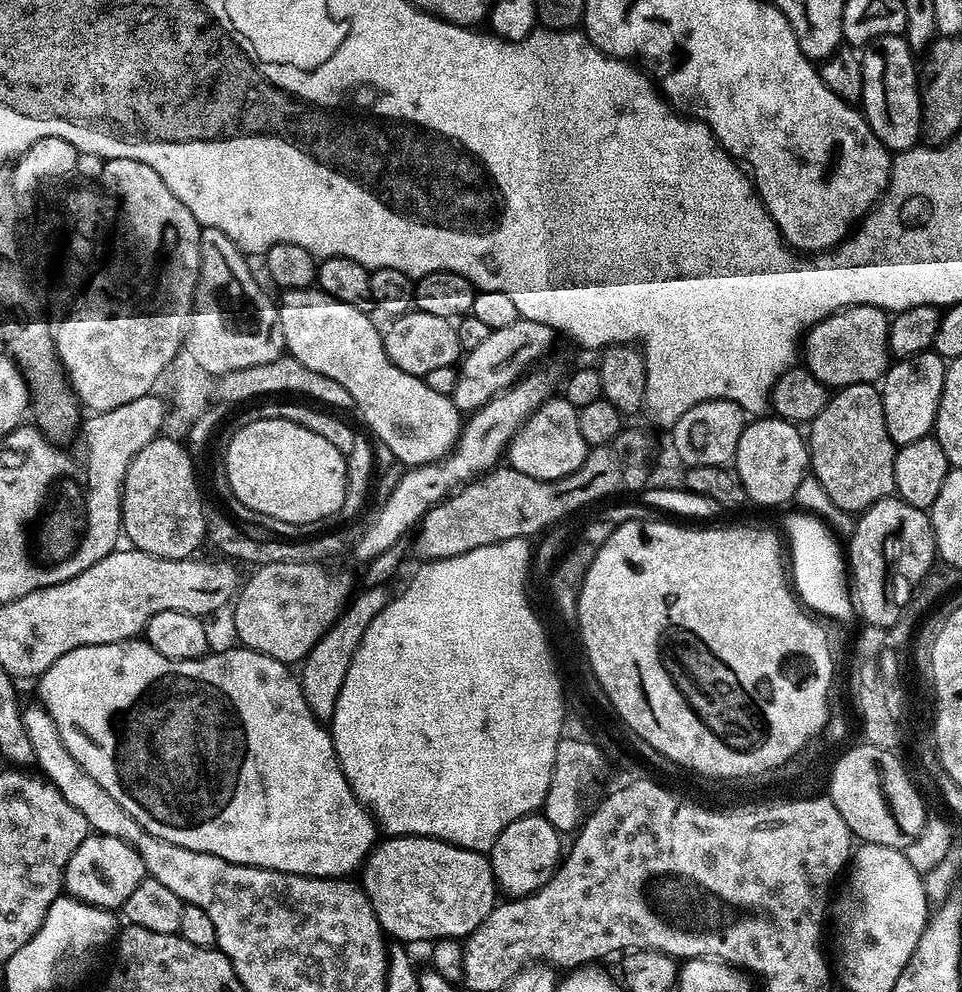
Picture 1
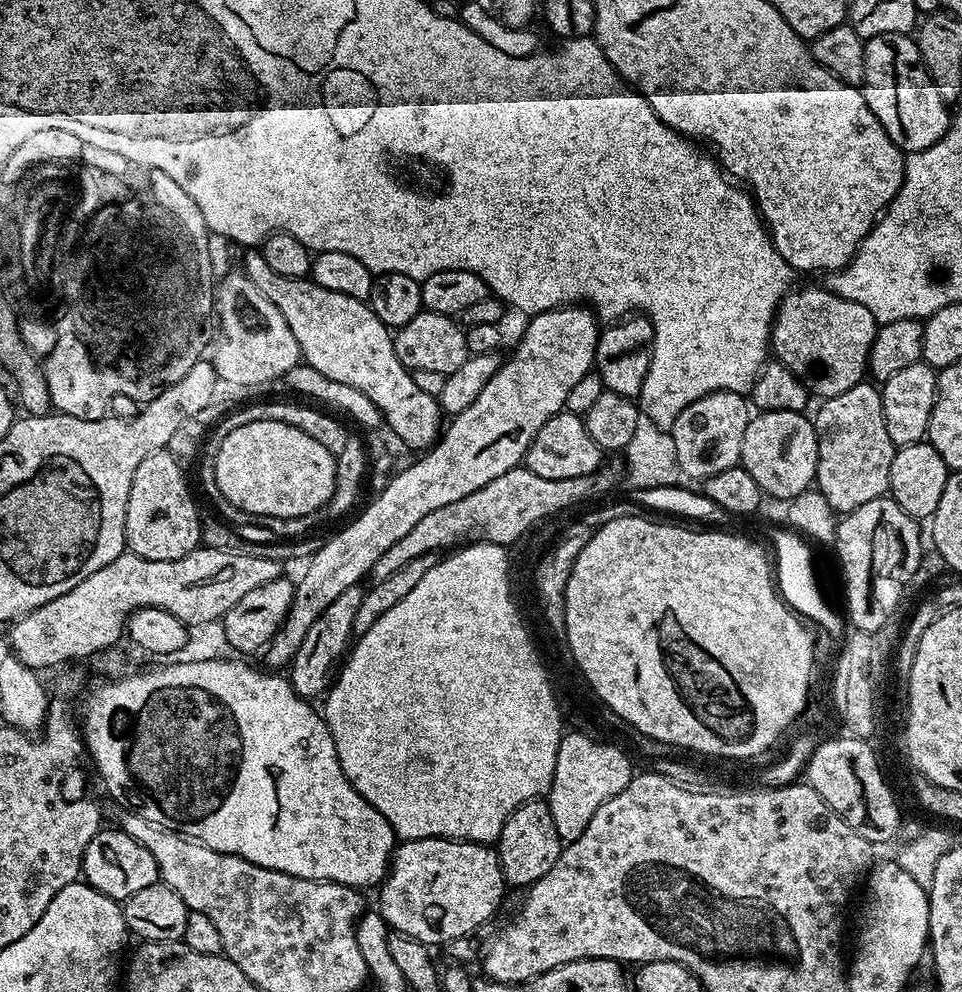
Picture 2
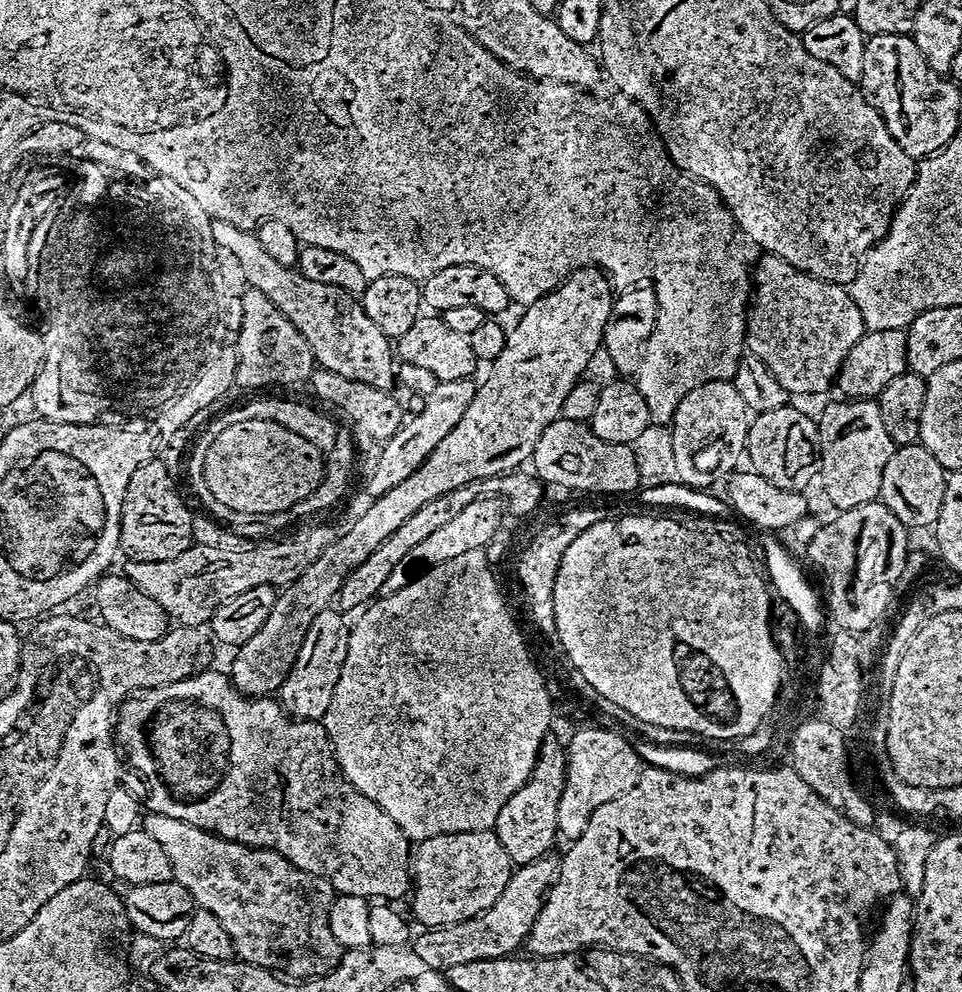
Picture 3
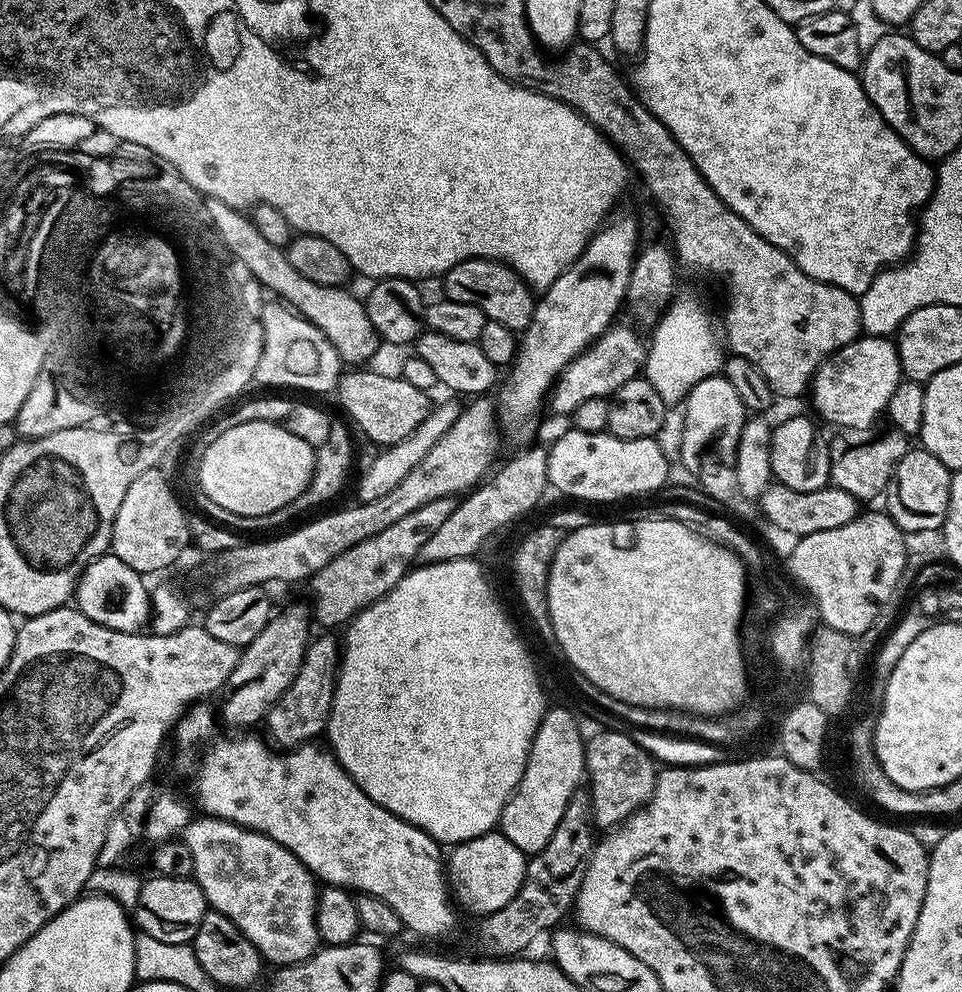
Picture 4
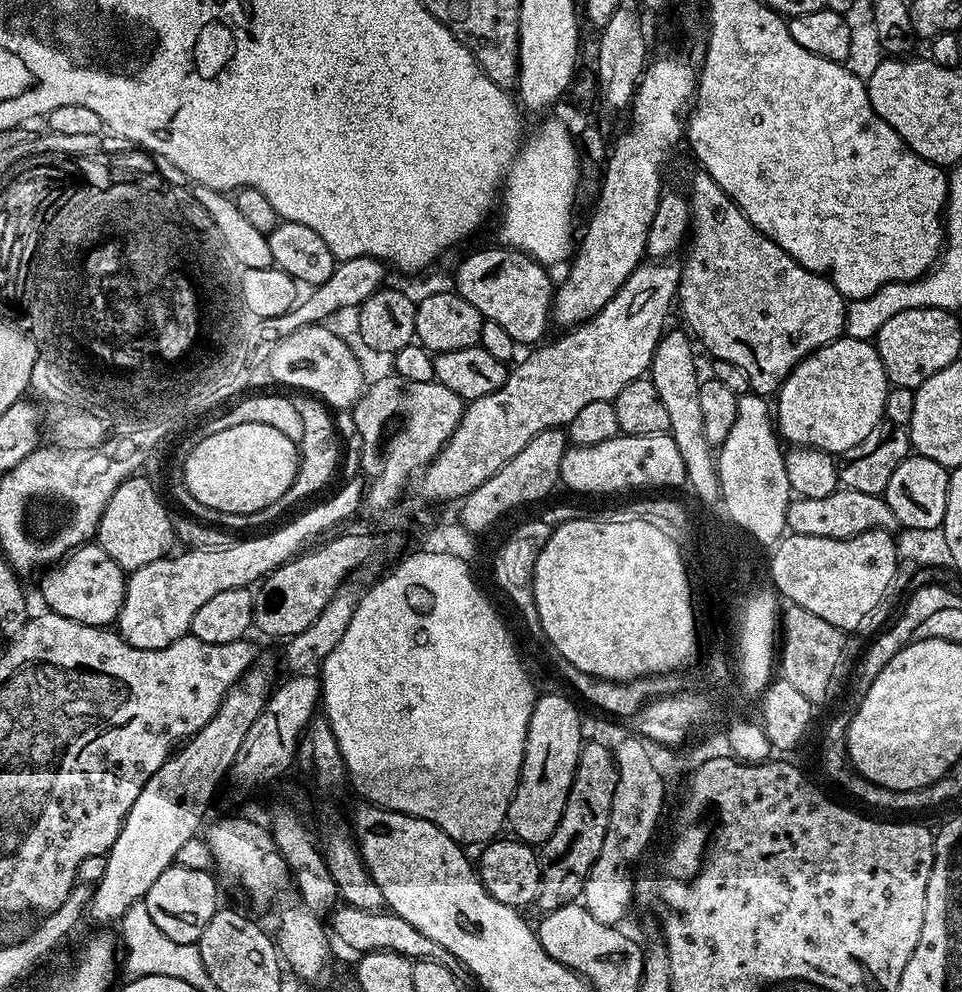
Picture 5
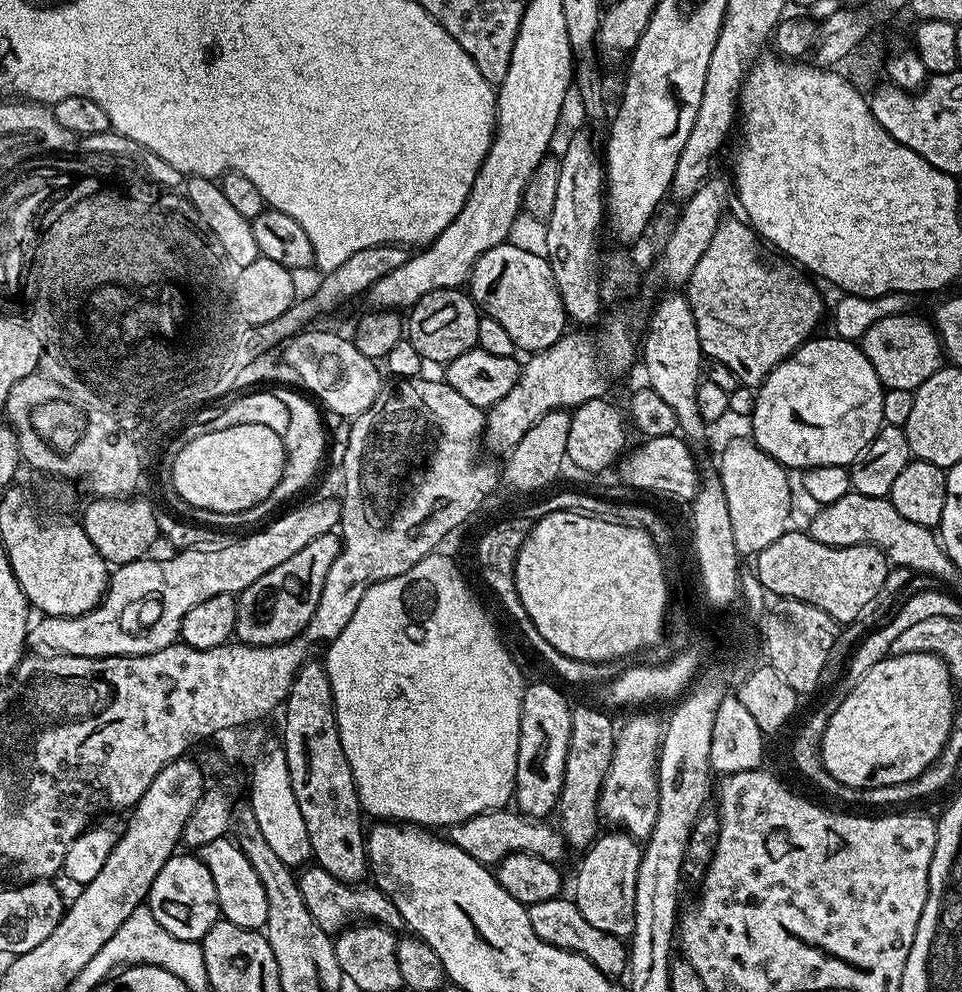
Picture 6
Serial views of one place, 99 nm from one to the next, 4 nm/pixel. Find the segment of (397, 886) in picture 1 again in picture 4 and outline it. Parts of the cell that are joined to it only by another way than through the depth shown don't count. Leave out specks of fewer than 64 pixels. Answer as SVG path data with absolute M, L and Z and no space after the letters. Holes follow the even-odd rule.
M493 830L478 838L470 838L466 842L455 845L449 852L452 853L449 856L447 853L446 856L446 879L451 895L461 909L464 907L468 912L476 912L477 917L487 916L489 912L502 910L502 906L506 906L506 902L510 902L510 898L518 894L524 881L528 860L526 853L518 850L518 846L514 846L514 842L510 842L510 838L506 838L503 832Z

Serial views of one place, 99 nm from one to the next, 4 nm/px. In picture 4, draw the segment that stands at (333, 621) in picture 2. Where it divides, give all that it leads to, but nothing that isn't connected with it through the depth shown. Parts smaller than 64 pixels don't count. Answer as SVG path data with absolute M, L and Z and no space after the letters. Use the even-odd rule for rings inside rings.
M320 634L311 641L304 650L302 666L290 682L290 686L272 703L266 713L266 725L272 735L271 743L284 750L299 748L317 739L316 735L323 733L328 727L328 715L332 709L332 695L336 689L336 673L342 655L341 645L335 640L335 635Z

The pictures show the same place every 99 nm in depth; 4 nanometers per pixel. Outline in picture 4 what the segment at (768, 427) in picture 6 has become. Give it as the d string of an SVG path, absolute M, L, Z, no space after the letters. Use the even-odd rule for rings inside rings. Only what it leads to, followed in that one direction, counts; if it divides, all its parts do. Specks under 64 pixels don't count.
M864 334L821 362L812 378L810 397L826 423L837 424L840 430L868 430L879 416L881 419L901 379L895 343L884 334Z

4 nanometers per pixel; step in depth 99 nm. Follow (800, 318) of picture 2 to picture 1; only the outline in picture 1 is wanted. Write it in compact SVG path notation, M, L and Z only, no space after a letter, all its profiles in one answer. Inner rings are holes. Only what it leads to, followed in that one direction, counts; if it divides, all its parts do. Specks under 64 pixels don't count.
M869 304L842 308L807 329L802 340L802 360L807 370L832 390L851 384L876 384L890 367L889 313Z

